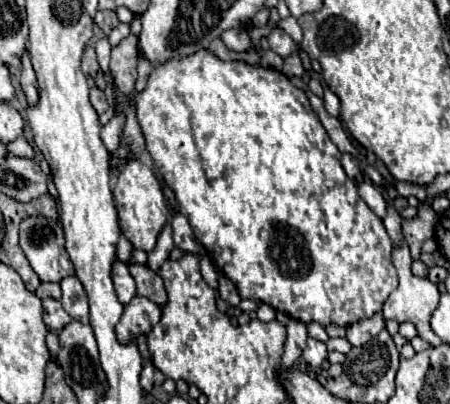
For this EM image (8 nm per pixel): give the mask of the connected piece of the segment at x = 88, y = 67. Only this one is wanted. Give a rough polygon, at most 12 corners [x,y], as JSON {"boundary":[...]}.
{"boundary":[[89,44],[85,48],[81,70],[87,76],[99,72],[95,58],[95,48]]}

